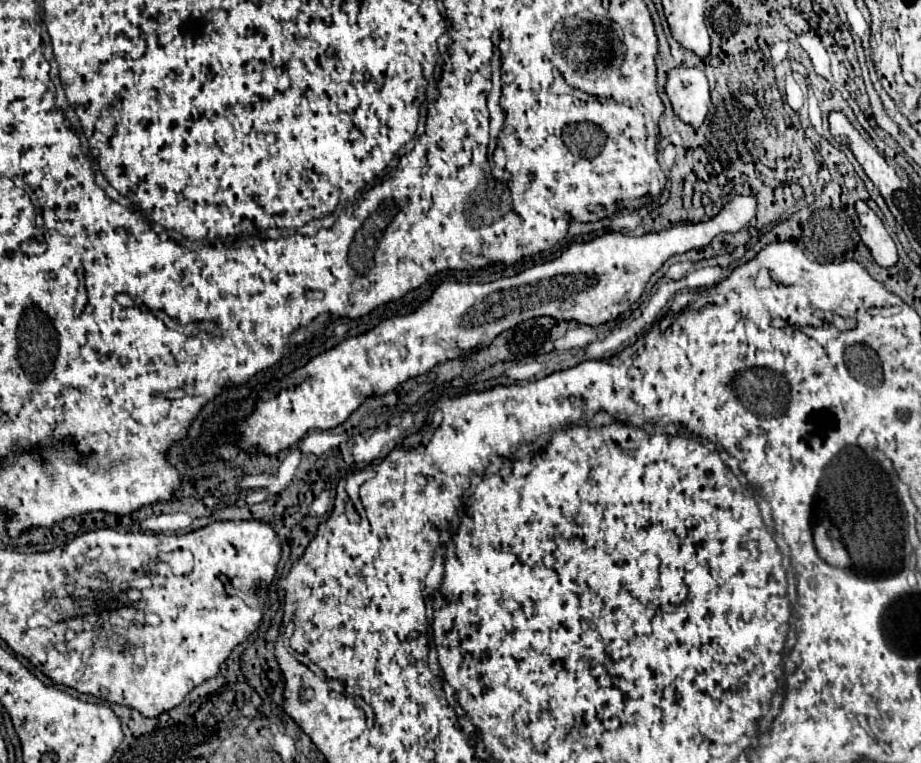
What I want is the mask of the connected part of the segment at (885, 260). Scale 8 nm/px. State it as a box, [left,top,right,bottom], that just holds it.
[856,200,898,268]

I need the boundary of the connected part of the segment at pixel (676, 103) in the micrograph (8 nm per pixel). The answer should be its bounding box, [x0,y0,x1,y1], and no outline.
[666,68,710,128]

